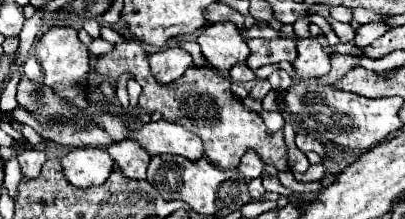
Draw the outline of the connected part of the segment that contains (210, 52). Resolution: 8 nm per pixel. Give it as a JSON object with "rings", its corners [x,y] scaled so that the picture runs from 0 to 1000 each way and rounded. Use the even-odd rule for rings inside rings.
{"rings":[[[536,100],[511,119],[486,174],[501,265],[531,320],[570,320],[585,283],[605,283],[615,219],[575,100]]]}

